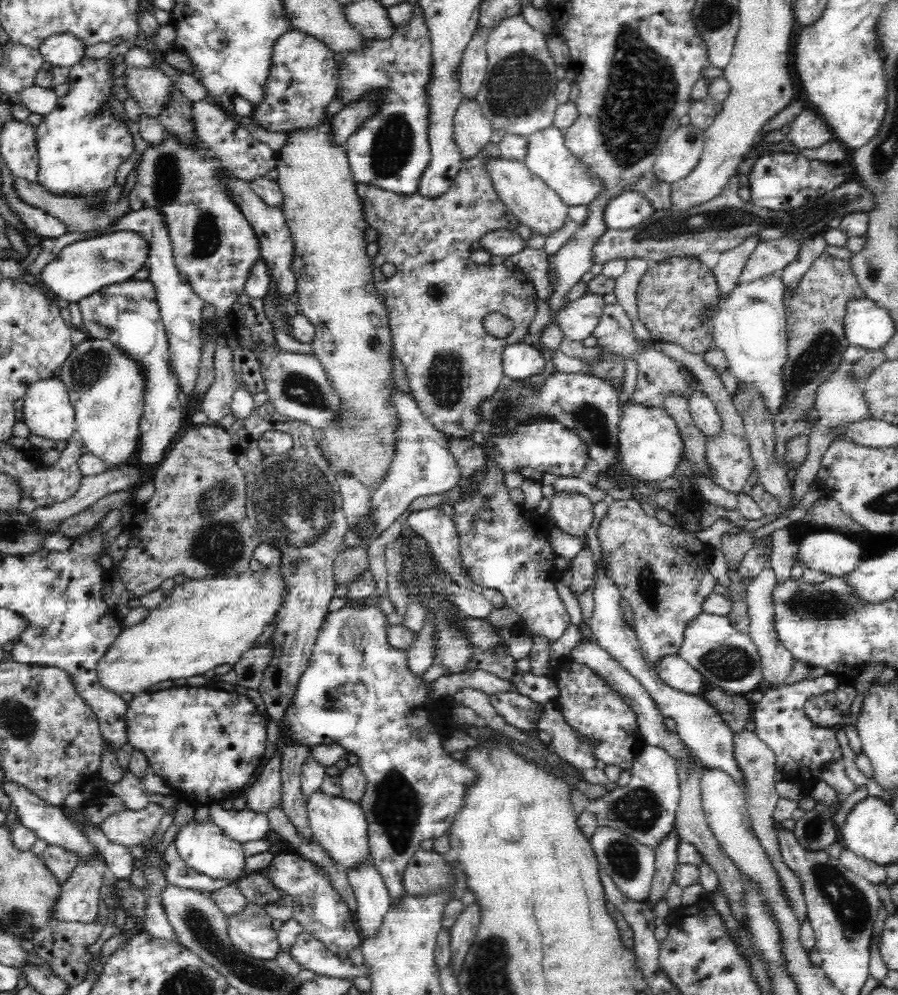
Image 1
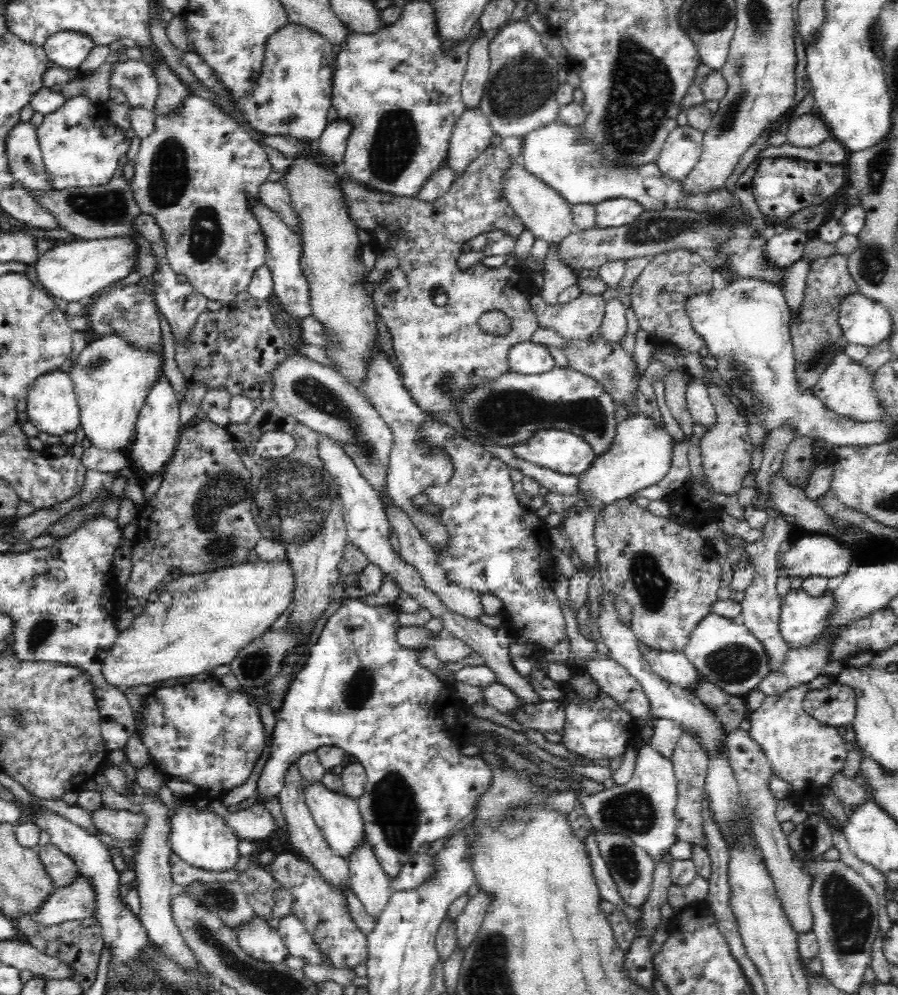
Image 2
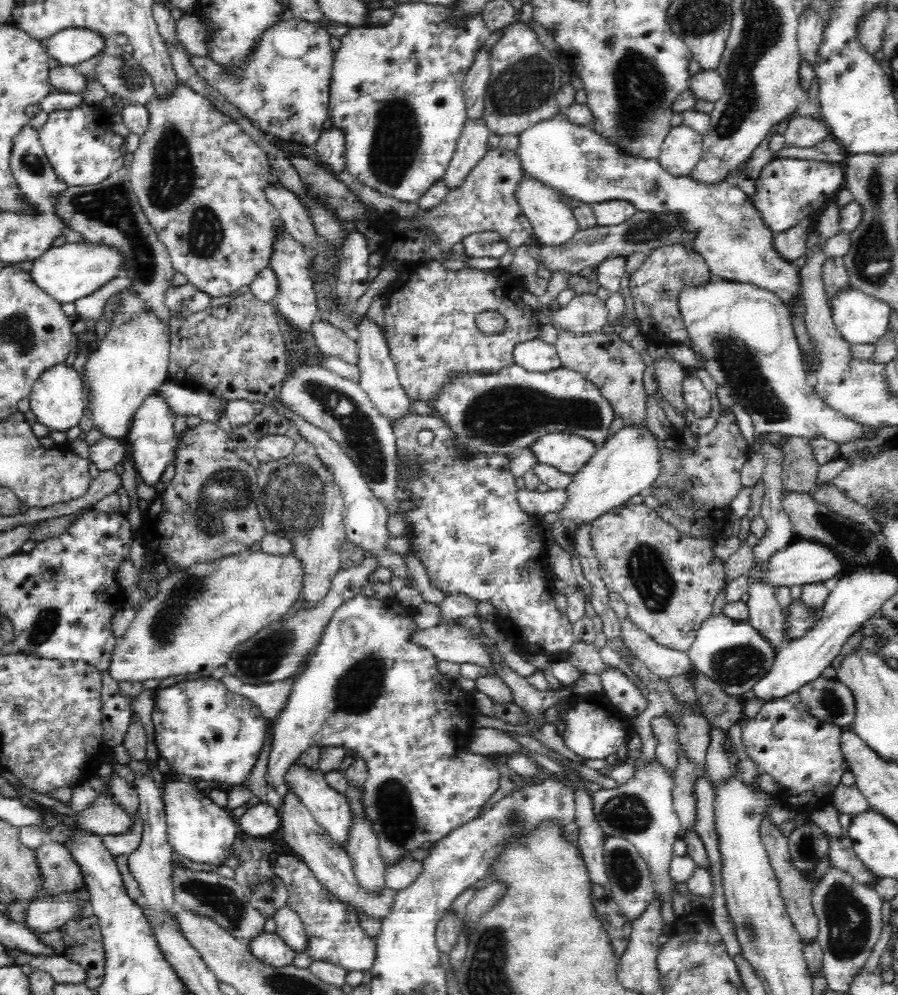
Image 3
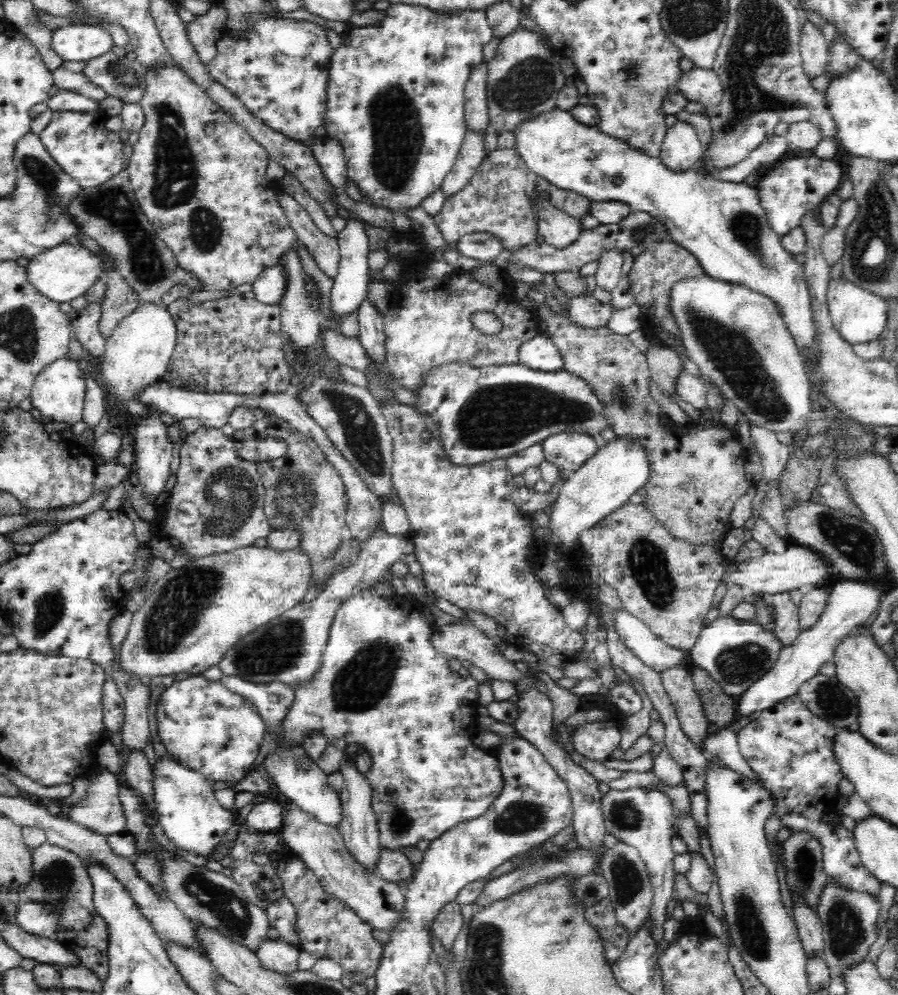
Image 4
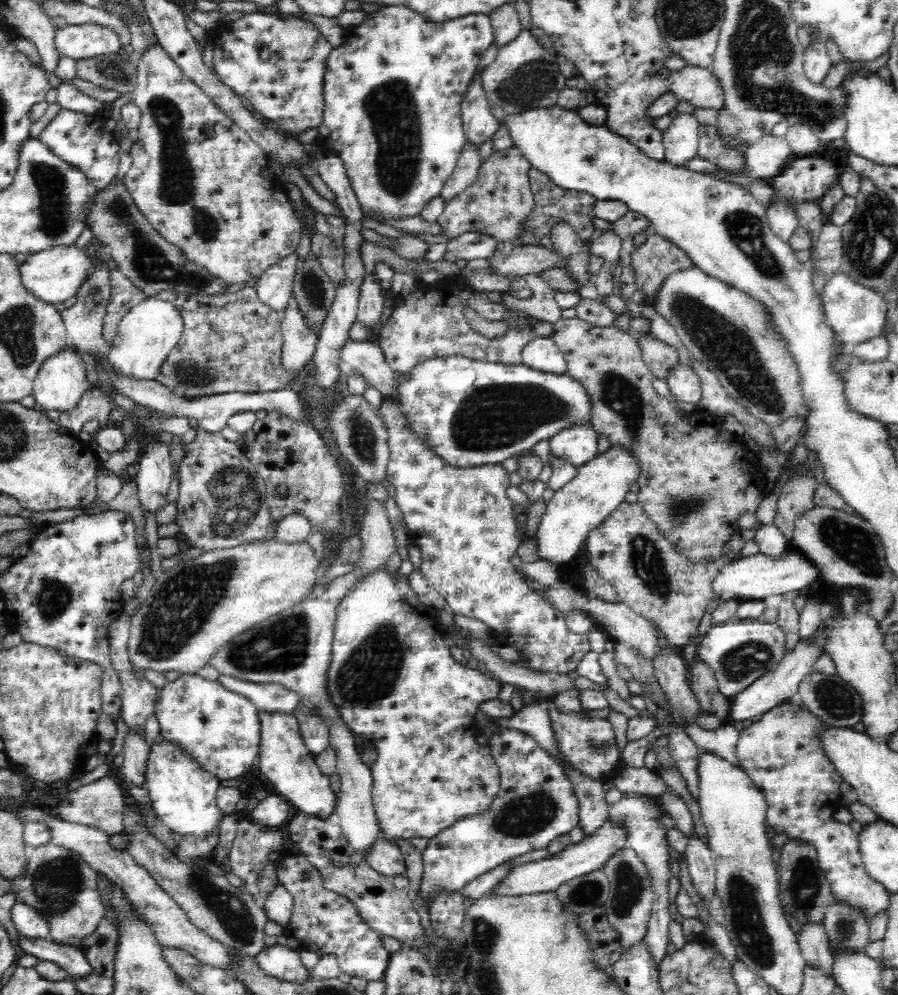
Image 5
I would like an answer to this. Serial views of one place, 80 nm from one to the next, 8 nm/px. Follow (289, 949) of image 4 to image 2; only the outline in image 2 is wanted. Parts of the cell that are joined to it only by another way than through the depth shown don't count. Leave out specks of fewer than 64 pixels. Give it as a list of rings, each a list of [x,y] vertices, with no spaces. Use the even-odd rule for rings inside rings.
[[[254,914],[250,922],[238,924],[233,930],[238,946],[252,958],[278,965],[288,955],[279,932],[263,916]]]

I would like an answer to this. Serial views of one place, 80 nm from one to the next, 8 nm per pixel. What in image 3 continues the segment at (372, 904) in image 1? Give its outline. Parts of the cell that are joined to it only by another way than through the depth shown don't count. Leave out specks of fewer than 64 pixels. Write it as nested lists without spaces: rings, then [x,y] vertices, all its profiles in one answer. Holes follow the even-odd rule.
[[[348,786],[344,795],[350,803],[352,815],[350,837],[347,838],[345,851],[353,862],[360,885],[365,887],[366,891],[379,895],[386,887],[387,865],[382,862],[381,854],[378,853],[377,835],[362,810],[362,787]]]

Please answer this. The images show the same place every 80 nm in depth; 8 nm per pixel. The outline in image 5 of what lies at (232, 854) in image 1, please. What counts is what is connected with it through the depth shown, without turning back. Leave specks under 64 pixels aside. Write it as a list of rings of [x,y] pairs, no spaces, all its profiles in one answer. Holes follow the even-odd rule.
[[[168,741],[152,746],[145,775],[154,814],[172,834],[203,838],[218,831],[225,816],[229,816],[220,810],[216,800],[218,778],[198,766],[176,743]]]

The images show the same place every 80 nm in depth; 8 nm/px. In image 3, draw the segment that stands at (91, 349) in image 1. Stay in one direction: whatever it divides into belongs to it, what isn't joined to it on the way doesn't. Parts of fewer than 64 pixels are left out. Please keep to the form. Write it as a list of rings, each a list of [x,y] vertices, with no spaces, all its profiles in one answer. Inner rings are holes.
[[[152,311],[143,312],[134,319],[127,320],[119,327],[112,327],[106,332],[104,339],[97,344],[97,348],[87,351],[85,364],[81,375],[82,401],[92,420],[92,427],[99,433],[99,439],[124,442],[129,433],[131,422],[138,407],[150,396],[154,390],[168,380],[170,340],[164,323]]]

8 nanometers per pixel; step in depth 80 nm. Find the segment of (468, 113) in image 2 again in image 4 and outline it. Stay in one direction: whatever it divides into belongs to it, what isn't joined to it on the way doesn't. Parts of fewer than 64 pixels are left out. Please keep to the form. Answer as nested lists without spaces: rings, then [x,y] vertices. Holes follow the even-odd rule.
[[[467,128],[458,156],[441,184],[447,197],[456,194],[470,182],[470,178],[487,155],[484,151],[484,134],[484,130]]]

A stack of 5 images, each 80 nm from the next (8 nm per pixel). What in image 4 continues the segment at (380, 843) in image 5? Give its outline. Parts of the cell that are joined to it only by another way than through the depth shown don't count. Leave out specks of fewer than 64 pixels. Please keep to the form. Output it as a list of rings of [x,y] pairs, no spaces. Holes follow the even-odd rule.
[[[380,848],[377,872],[386,882],[399,886],[400,882],[412,880],[416,868],[406,857],[404,851]]]

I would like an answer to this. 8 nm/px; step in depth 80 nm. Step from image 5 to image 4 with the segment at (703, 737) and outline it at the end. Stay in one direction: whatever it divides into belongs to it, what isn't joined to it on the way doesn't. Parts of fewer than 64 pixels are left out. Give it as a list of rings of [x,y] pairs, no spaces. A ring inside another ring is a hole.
[[[730,727],[721,728],[716,736],[709,735],[704,742],[706,744],[702,746],[702,749],[704,749],[705,755],[718,757],[729,770],[761,786],[762,781],[760,780],[760,776],[750,769],[750,766],[746,763],[746,759],[742,757],[737,735]]]

